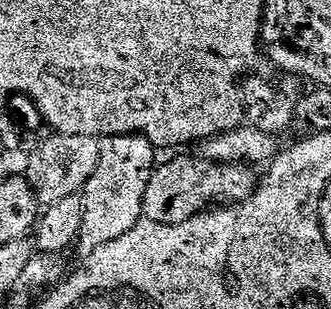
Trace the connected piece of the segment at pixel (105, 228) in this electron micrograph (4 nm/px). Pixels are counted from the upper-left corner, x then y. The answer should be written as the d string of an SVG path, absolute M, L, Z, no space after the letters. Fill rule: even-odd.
M107 135L98 144L98 164L88 177L88 181L82 186L82 233L83 240L90 239L91 248L104 245L116 237L120 237L126 231L131 231L143 218L142 194L146 183L150 180L150 172L156 166L156 148L142 135Z

